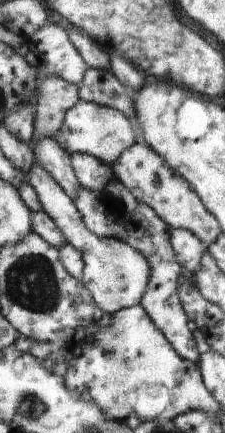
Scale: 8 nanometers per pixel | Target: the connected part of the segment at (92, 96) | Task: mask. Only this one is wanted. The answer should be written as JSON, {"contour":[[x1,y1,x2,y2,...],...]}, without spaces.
{"contour":[[86,67,82,83,79,85,79,96,85,102,120,110,131,121,135,141,139,144,143,142,142,130,135,117,132,95,112,71]]}

